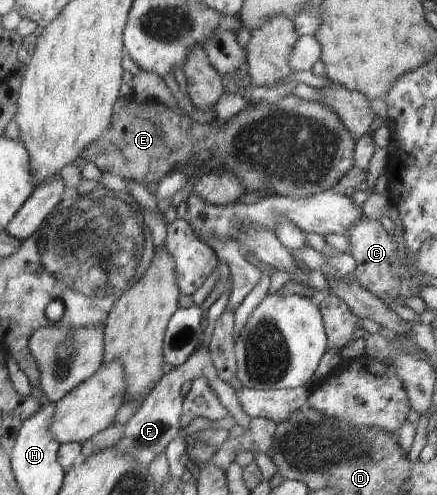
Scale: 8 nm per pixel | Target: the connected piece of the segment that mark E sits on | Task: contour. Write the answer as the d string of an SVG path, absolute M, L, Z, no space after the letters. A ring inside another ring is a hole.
M289 95L282 98L278 105L249 103L246 105L248 106L246 110L242 109L227 122L221 122L216 116L209 124L199 124L188 117L180 107L172 110L162 103L158 106L158 102L156 106L152 106L152 112L162 114L158 120L138 120L140 116L142 118L148 116L146 106L144 112L136 112L140 108L134 104L134 98L124 100L122 104L115 104L118 106L118 110L115 110L116 116L120 120L111 120L114 122L114 136L110 134L110 128L106 128L98 140L94 140L90 146L80 152L80 158L93 162L100 172L110 172L116 177L124 178L126 181L134 180L145 187L152 182L159 184L164 176L177 169L184 170L188 179L196 179L204 173L220 170L220 172L232 172L240 180L246 192L275 194L291 199L311 197L322 191L338 189L340 180L354 168L354 136L325 104ZM204 150L210 152L210 159L200 168L196 168L194 158Z

